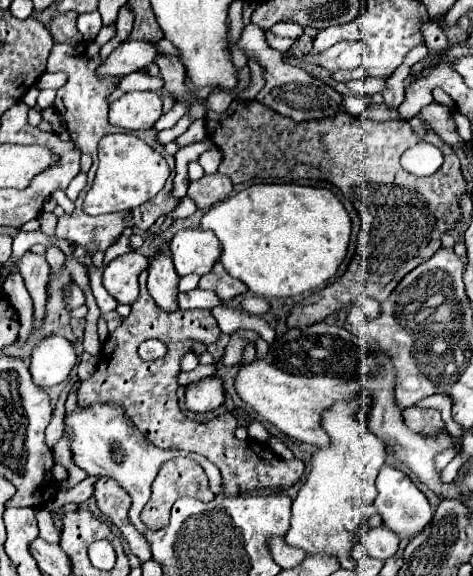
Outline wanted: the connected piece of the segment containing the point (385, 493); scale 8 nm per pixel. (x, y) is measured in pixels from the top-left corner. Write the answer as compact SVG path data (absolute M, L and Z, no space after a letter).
M383 466L377 480L375 480L375 486L377 486L377 498L375 498L375 506L383 518L383 524L385 528L405 536L407 540L417 536L427 524L429 520L433 518L433 512L431 512L431 506L429 506L429 500L423 496L423 492L409 480L409 476L405 476L401 470L393 468L393 466Z

